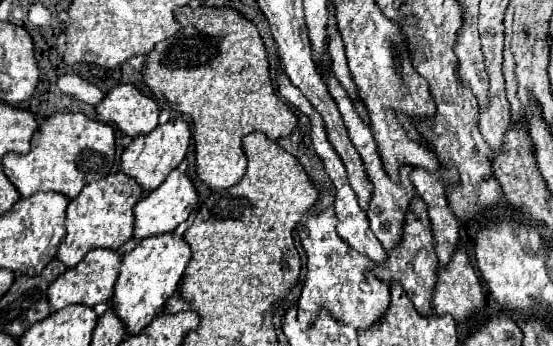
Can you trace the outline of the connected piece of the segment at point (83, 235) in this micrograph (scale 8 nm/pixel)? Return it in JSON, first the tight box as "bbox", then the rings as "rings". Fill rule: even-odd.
{"bbox":[55,172,143,266],"rings":[[[123,172],[109,174],[95,184],[85,184],[77,198],[73,198],[67,206],[67,220],[65,220],[65,238],[61,240],[55,258],[61,260],[65,266],[77,266],[89,250],[95,248],[109,248],[117,250],[121,244],[131,240],[133,232],[133,206],[141,200],[143,190],[137,182],[133,182]]]}

